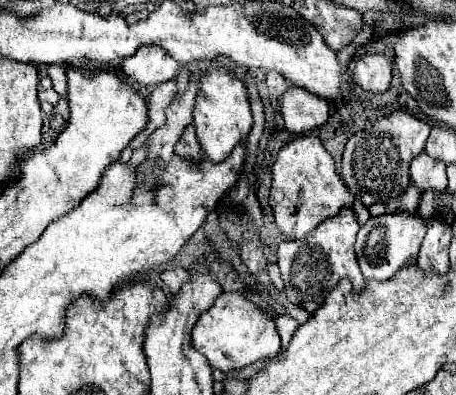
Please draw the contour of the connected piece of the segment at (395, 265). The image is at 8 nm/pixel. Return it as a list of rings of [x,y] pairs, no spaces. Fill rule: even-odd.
[[[404,211],[370,217],[370,221],[360,227],[358,239],[356,239],[356,257],[364,277],[370,281],[388,281],[404,265],[414,263],[418,257],[418,249],[424,239],[424,233],[426,233],[426,225],[416,215],[410,215]]]

